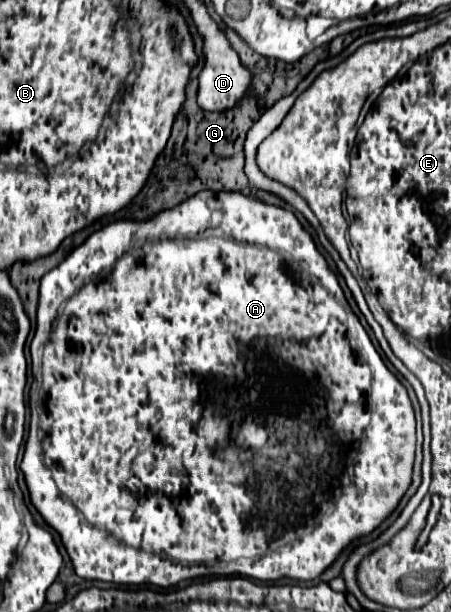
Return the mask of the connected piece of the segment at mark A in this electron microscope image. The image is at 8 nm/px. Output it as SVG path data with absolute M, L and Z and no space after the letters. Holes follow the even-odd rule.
M202 191L186 199L178 207L154 215L148 221L114 221L90 235L56 269L42 277L36 315L38 323L30 345L34 377L30 387L30 403L44 399L48 417L40 423L44 431L42 447L38 447L38 423L30 423L20 471L24 473L32 505L42 515L46 525L60 533L62 545L66 547L74 571L82 579L118 585L148 583L164 589L178 585L178 581L206 575L242 575L260 581L310 581L320 577L352 541L366 537L376 527L380 527L380 523L390 517L390 513L396 509L398 501L412 483L416 425L414 409L408 399L406 387L386 367L366 330L349 306L336 275L316 249L310 233L304 231L296 215L288 209L266 205L238 191ZM206 233L214 233L224 239L210 237ZM149 239L150 243L141 245ZM364 413L370 415L370 421L366 425Z

